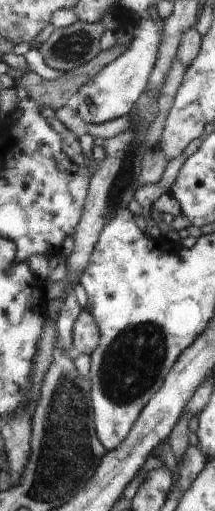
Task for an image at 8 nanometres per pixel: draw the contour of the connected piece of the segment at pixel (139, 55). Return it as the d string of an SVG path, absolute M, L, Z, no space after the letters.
M150 17L141 18L133 30L134 38L131 44L114 61L97 71L90 81L79 88L73 104L85 122L99 124L129 114L146 89L149 77L158 61L160 46L164 39L163 28L164 22L161 17L157 20Z

